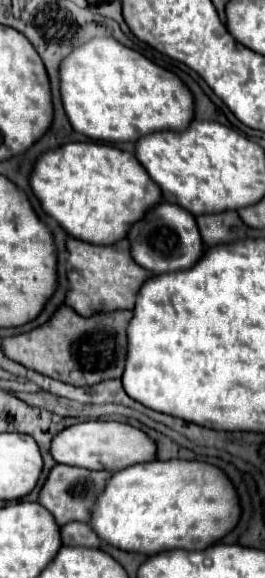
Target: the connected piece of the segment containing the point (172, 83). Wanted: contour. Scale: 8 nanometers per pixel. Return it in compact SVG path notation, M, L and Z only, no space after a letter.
M95 37L83 47L77 47L67 59L63 59L59 77L63 105L73 129L95 141L135 143L141 137L157 131L185 131L195 119L195 99L189 87L175 73L155 65L141 53L117 43L113 37Z

